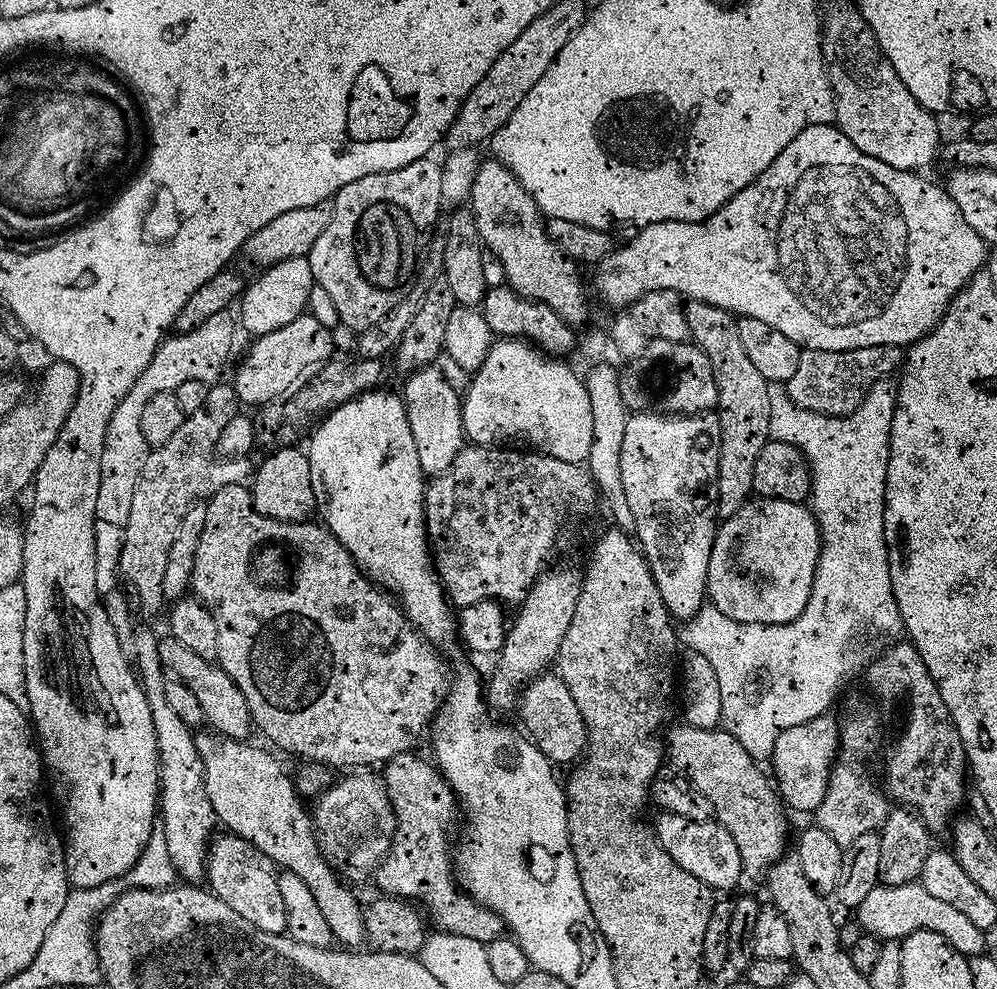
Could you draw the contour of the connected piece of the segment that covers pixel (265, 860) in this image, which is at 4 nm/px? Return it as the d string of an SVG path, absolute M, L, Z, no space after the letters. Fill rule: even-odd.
M217 835L208 846L206 880L210 890L219 900L226 902L234 914L242 914L242 918L246 918L246 922L258 930L283 933L288 923L286 906L282 903L282 890L276 881L277 865L273 864L269 856L262 854L258 846L246 842L240 836L223 835Z

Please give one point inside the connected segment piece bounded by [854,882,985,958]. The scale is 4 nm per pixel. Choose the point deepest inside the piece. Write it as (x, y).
(889, 912)

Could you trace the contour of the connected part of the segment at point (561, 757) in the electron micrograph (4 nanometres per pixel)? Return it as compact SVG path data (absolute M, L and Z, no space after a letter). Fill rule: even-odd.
M541 674L525 687L518 705L523 731L529 740L546 754L553 765L572 766L585 755L588 746L588 727L578 710L578 702L564 685L564 679L558 674Z

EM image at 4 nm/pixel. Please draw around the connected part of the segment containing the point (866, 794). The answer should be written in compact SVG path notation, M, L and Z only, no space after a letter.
M837 762L832 765L828 779L828 789L814 813L815 827L826 830L840 848L848 848L861 834L880 830L887 820L890 811L890 800L879 787L872 785L868 776L860 773L856 764Z

